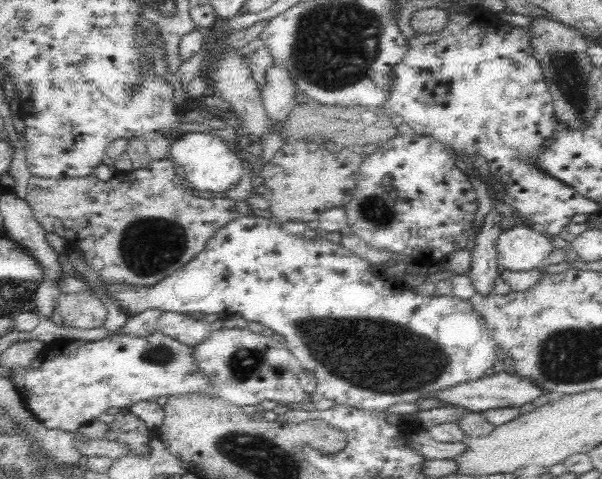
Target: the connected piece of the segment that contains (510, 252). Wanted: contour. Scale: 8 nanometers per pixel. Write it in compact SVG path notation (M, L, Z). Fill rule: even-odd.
M515 225L498 237L498 266L502 270L527 272L544 268L543 261L554 250L550 238L532 226Z

